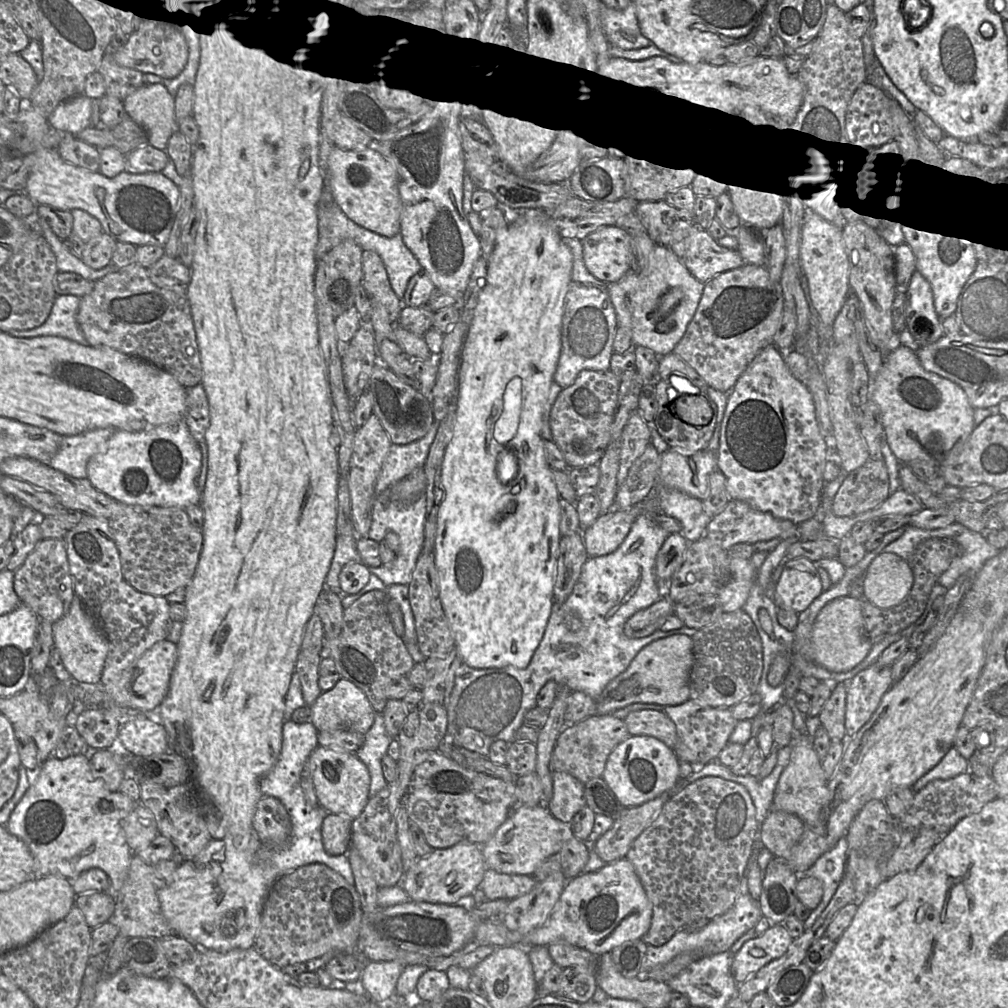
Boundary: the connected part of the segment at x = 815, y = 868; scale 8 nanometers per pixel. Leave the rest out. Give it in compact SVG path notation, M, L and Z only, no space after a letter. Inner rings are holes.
M844 836L835 846L822 854L811 868L800 874L800 877L815 876L823 883L822 899L818 906L811 911L809 917L804 920L805 930L813 926L819 915L828 906L845 873L847 857L848 841Z

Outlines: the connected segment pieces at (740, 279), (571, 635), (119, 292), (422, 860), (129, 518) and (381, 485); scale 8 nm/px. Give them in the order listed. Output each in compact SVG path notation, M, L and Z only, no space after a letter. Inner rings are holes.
M744 265L714 276L704 285L694 317L673 353L691 366L709 387L728 393L751 361L768 345L774 344L784 310L780 283L771 280L765 265Z
M642 512L614 552L588 558L569 597L561 604L553 603L543 638L526 668L505 666L476 669L464 663L458 668L448 706L447 724L448 737L455 745L488 756L490 746L495 741L505 740L511 743L515 740L517 730L524 724L525 713L536 707L537 695L548 681L553 680L559 686L567 686L572 692L581 691L596 700L607 684L623 673L645 646L667 637L668 631L658 629L643 638L628 638L623 630L633 614L651 606L665 595L664 587L655 574L655 561L669 533L654 521L653 516L651 512Z
M138 262L130 264L128 266L116 269L104 277L95 281L94 288L91 293L81 297L79 310L76 317L77 323L84 333L85 339L91 346L106 346L120 352L123 352L130 356L135 356L144 361L147 361L166 372L170 373L176 380L183 385L186 389L195 386L202 381L202 364L200 359L200 351L196 339L196 332L194 329L194 323L192 314L187 298L187 289L167 289L156 286L149 278L147 268L143 267Z
M520 803L487 842L480 845L463 841L447 848L434 849L428 856L419 857L404 874L400 886L412 901L464 906L464 901L471 898L468 896L480 888L487 869L505 874L532 875L547 858L560 852L564 841L572 836L571 825L556 819L545 804L531 806Z
M118 503L117 515L108 520L117 546L124 579L135 590L155 596L163 596L178 588L185 588L193 577L203 545L202 529L189 520L184 508L141 506Z
M440 422L433 423L422 438L408 444L392 443L375 485L375 497L388 490L416 468L422 468Z

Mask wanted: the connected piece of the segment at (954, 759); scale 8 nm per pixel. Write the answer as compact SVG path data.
M952 746L940 762L920 777L911 787L916 793L934 780L950 779L968 772L969 769L970 762L959 753L955 746Z

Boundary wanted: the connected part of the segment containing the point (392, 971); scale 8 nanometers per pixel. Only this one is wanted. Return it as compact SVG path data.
M369 961L363 968L359 989L370 999L385 1005L394 996L397 981L405 967L397 961Z

